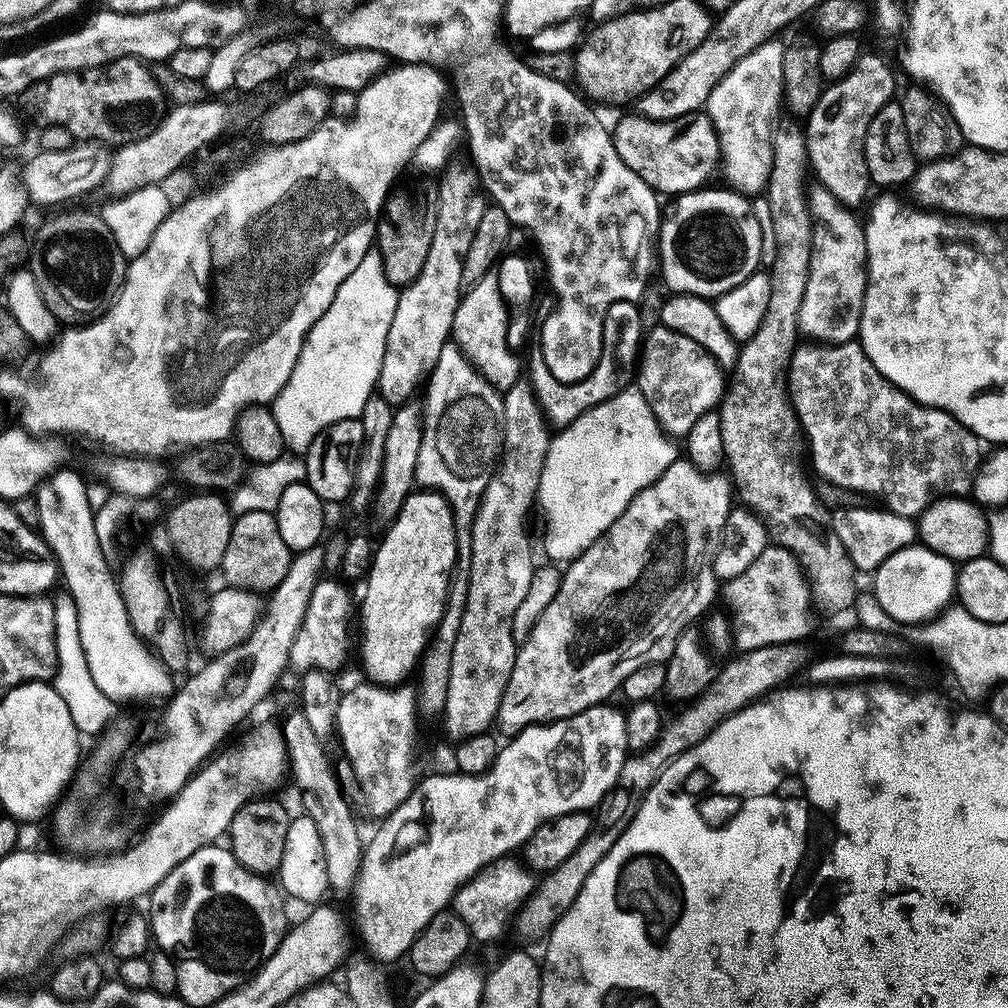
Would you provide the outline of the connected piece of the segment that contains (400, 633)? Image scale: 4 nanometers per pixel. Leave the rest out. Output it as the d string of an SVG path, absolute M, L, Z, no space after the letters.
M413 491L389 524L392 525L384 541L379 541L372 568L363 585L364 605L360 608L360 624L364 627L364 672L368 675L365 677L371 683L383 685L399 683L414 660L425 651L434 629L444 616L444 608L448 605L448 584L456 566L456 523L452 520L452 508L440 493Z

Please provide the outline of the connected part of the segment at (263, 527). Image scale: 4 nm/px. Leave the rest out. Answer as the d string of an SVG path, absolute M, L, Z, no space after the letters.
M254 510L253 513L242 513L232 521L230 530L230 546L226 546L226 554L218 565L219 571L224 571L224 576L233 588L247 588L258 594L271 593L286 578L286 570L290 570L290 562L294 553L288 549L286 542L282 542L282 533L278 531L278 522L271 512Z

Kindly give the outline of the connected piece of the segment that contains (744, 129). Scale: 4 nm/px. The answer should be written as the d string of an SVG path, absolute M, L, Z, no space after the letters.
M773 38L758 46L750 54L746 54L736 65L724 75L710 90L710 98L706 105L706 111L712 125L716 127L716 133L720 136L720 148L725 163L732 164L732 184L735 191L748 196L763 193L767 187L768 176L772 169L772 130L774 127L775 114L780 108L780 98L783 99L783 52L786 47L785 41Z

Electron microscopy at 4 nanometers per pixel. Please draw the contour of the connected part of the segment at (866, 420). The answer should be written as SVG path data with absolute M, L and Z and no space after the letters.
M804 342L808 344L801 343L799 346L796 346L792 350L792 355L788 358L788 363L786 365L786 380L788 376L788 394L786 392L786 400L790 405L790 412L792 416L795 417L795 422L798 425L799 431L802 433L803 439L806 441L806 448L812 451L812 464L811 467L814 469L816 467L816 472L821 476L824 480L829 480L830 483L833 484L836 488L845 488L848 492L857 492L860 496L873 496L876 501L879 502L887 511L893 512L894 514L898 514L899 516L907 516L909 518L919 518L923 514L926 509L931 506L936 500L940 500L944 497L967 497L972 490L972 482L976 479L976 472L980 469L982 463L982 451L980 452L980 447L982 447L982 441L980 437L975 436L972 431L970 431L965 424L962 422L958 422L956 417L951 416L949 412L943 412L940 408L928 408L924 404L919 404L915 398L912 396L907 396L905 392L902 391L898 386L894 386L885 378L883 374L874 366L874 362L870 362L870 358L866 358L866 354L864 353L864 349L860 347L859 343L849 342L847 344L825 344L823 342Z

